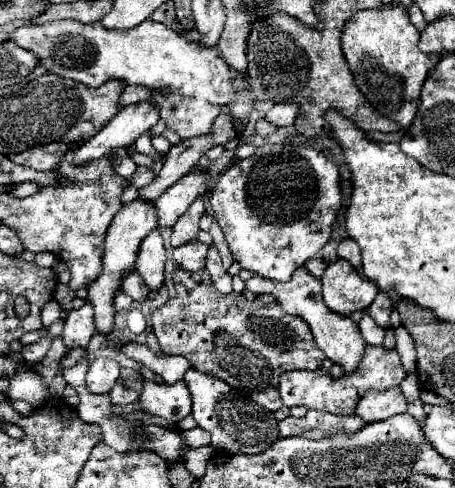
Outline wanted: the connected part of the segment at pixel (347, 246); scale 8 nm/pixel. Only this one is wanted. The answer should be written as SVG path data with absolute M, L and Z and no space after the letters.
M351 238L341 240L337 254L339 254L339 258L349 260L355 268L361 268L361 252L359 252L359 246L355 244L355 240L351 240Z

